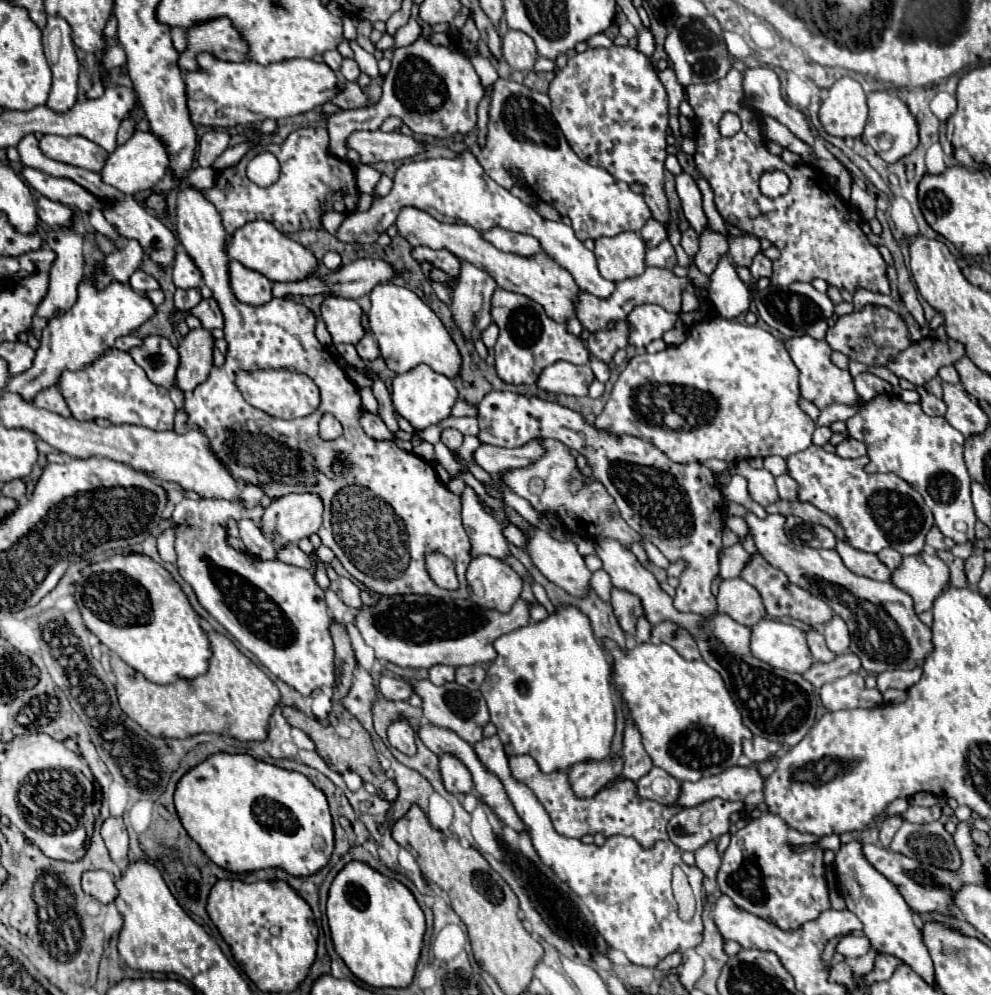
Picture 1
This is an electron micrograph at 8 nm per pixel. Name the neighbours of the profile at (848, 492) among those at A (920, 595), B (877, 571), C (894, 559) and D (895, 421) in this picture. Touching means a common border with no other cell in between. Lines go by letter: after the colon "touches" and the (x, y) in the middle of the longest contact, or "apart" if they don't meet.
A: touches (912, 554)
B: touches (860, 549)
C: touches (893, 549)
D: touches (906, 482)

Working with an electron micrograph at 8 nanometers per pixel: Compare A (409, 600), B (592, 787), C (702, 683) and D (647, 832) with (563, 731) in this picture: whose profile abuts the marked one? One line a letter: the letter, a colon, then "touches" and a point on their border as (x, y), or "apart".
A: touches (502, 635)
B: touches (590, 759)
C: touches (610, 661)
D: touches (537, 763)

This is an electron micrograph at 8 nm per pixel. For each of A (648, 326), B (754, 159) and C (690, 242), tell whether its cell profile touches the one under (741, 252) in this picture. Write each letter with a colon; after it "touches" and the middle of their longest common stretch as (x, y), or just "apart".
A: apart
B: touches (752, 234)
C: apart

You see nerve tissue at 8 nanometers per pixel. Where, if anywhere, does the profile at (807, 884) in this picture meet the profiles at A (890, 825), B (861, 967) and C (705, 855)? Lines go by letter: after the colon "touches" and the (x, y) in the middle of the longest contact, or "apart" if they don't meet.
A: apart
B: apart
C: touches (716, 874)

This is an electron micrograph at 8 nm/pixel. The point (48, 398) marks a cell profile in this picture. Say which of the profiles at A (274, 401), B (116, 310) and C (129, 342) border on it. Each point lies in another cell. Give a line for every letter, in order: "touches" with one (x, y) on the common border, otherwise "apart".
A: apart
B: touches (44, 388)
C: apart

